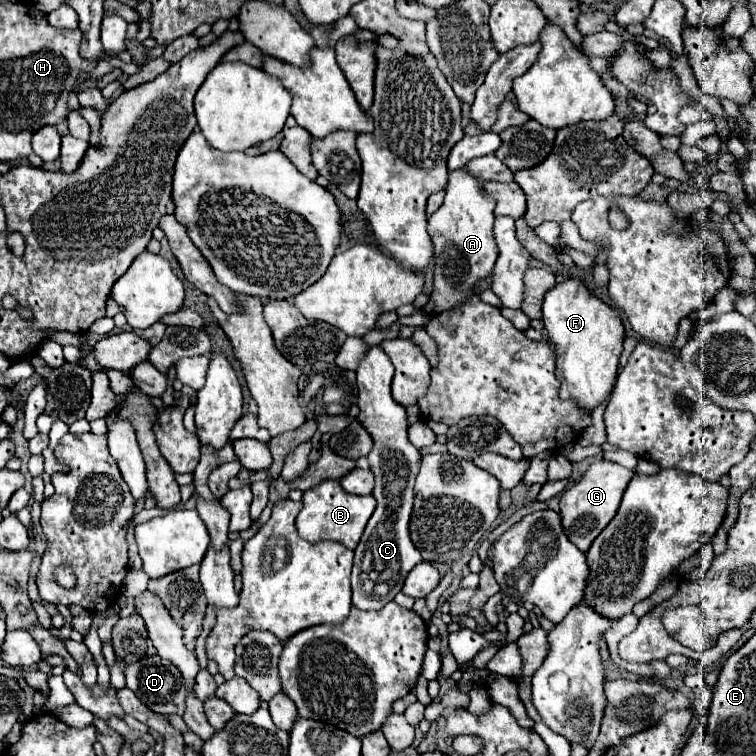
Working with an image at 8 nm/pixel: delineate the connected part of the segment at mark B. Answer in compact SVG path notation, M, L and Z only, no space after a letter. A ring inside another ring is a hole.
M325 479L319 485L315 485L313 489L307 489L303 493L303 509L297 515L295 527L297 527L299 537L309 543L317 543L321 539L331 539L331 541L343 543L349 549L355 549L373 511L375 511L375 497L351 495L341 487L341 481Z

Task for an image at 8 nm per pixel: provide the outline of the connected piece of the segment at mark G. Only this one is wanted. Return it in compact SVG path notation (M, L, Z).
M601 459L601 461L591 463L589 469L583 473L583 477L571 489L567 489L563 493L559 515L561 515L561 521L563 521L565 535L577 545L579 551L587 551L589 545L593 543L593 539L613 519L613 515L619 509L621 497L623 497L627 485L629 485L629 481L633 479L633 475L635 475L635 471L631 471L631 469L627 469L619 463Z

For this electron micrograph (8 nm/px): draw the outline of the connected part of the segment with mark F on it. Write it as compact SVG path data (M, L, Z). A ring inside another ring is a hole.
M575 277L557 283L543 303L543 325L549 343L555 347L555 363L561 399L573 399L581 411L591 413L597 405L607 403L617 379L619 355L623 351L623 323L615 309L601 303Z

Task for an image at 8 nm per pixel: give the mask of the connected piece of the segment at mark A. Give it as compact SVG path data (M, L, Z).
M465 167L449 173L449 185L443 205L427 219L427 231L435 245L435 285L429 303L423 307L427 313L441 313L471 297L471 287L491 275L497 261L497 245L493 239L493 209L495 199L485 193L483 181L467 173Z

